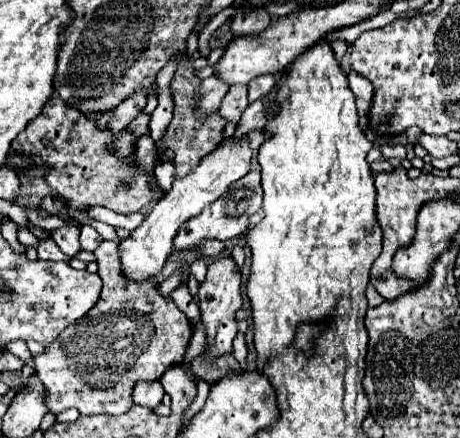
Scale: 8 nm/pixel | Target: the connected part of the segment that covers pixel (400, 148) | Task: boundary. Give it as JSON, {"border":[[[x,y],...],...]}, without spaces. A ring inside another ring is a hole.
{"border":[[[388,144],[383,145],[381,146],[381,152],[383,153],[386,160],[390,158],[397,158],[402,160],[406,157],[406,148],[401,144],[394,146],[389,146]]]}

